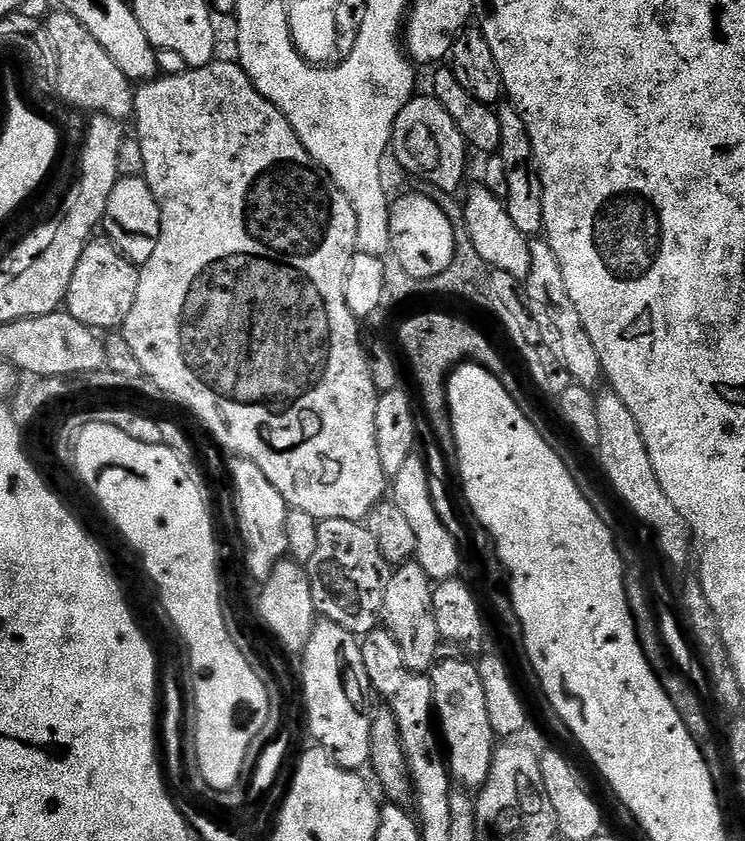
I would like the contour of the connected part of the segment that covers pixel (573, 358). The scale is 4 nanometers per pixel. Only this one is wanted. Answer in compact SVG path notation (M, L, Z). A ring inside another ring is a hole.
M536 239L531 241L529 247L530 270L522 286L528 312L539 328L541 343L554 354L560 367L567 370L569 377L576 381L579 387L593 389L593 385L597 380L599 382L602 376L597 352L582 326L577 308L570 301L569 292L562 280L558 260L552 247L549 246L547 239Z

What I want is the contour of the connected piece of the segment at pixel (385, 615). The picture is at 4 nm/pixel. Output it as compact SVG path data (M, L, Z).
M405 562L395 569L396 577L389 579L384 585L384 606L382 609L382 626L398 642L398 651L402 654L402 662L412 672L427 673L438 659L436 651L442 647L442 641L438 634L438 626L434 622L434 610L432 609L433 581L415 562Z

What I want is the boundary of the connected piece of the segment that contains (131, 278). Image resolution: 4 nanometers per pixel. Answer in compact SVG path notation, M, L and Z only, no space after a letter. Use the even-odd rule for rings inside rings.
M90 242L82 250L82 258L78 258L78 266L74 266L74 278L70 278L66 311L78 318L78 322L82 322L87 328L116 330L130 314L130 306L134 306L140 268L126 259L115 244L103 243Z

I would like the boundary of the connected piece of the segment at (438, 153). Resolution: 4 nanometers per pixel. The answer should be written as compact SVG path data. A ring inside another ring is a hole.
M431 94L417 95L400 111L392 127L390 152L410 175L425 180L440 192L452 192L463 182L464 167L470 155L463 134L458 126L454 126L454 118L446 114L444 107Z

